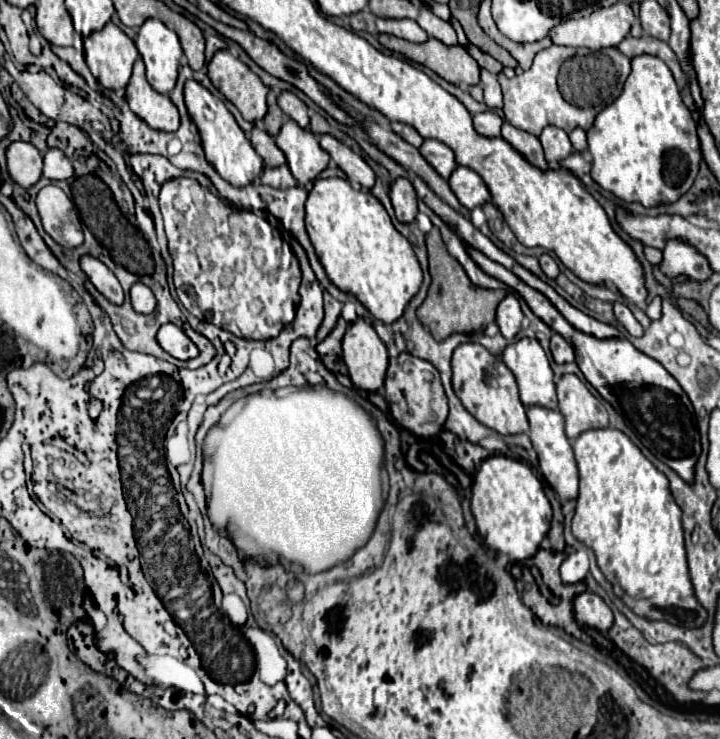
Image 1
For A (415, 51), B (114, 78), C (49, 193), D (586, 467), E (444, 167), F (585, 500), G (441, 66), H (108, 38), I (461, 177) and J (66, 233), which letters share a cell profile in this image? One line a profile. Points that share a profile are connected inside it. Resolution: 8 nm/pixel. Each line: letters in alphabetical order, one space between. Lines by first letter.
A G
B H
C J
D F
E
I

